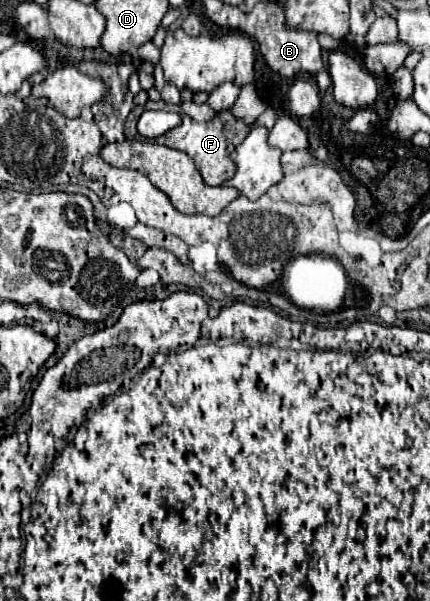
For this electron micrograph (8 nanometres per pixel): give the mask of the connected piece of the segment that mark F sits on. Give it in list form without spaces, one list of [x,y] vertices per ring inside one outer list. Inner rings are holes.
[[[231,109],[219,111],[213,119],[205,121],[205,123],[195,123],[191,117],[183,115],[181,127],[165,133],[163,145],[177,149],[177,151],[185,151],[195,161],[195,165],[207,185],[223,185],[225,181],[229,181],[233,177],[233,171],[237,171],[237,167],[233,167],[231,151],[235,151],[235,147],[247,137],[247,133],[251,129],[253,129],[253,125],[247,125],[243,119],[237,119]]]

